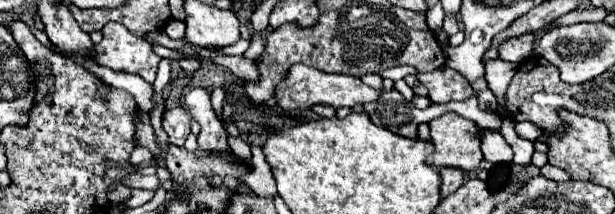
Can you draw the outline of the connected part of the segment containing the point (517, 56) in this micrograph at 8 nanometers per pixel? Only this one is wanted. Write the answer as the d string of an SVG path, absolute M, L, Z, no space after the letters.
M525 32L521 36L513 36L501 42L499 58L515 64L519 64L521 60L527 60L533 54L533 40L535 40L535 32Z

